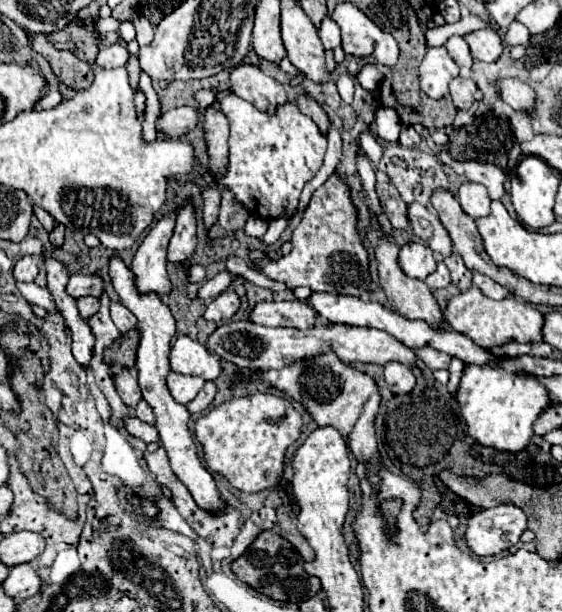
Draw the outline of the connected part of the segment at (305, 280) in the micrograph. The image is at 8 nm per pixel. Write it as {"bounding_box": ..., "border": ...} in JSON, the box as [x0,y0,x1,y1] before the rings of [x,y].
{"bounding_box":[249,173,371,301],"border":[[[333,173],[313,193],[301,223],[295,227],[291,253],[279,259],[269,259],[261,249],[251,249],[249,257],[257,271],[265,273],[273,281],[285,283],[289,289],[309,287],[311,291],[351,295],[367,301],[371,291],[369,255],[361,243],[357,221],[357,207],[351,201],[349,185],[337,173]]]}

